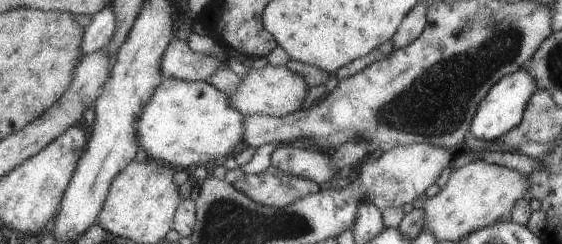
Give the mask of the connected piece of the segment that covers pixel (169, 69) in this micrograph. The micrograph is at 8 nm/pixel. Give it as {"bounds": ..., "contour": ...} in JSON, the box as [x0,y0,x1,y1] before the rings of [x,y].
{"bounds":[161,39,226,82],"contour":[[[170,39],[168,47],[162,55],[161,77],[177,78],[192,82],[204,82],[216,72],[216,69],[226,66],[222,62],[208,56],[193,53],[183,40]]]}

